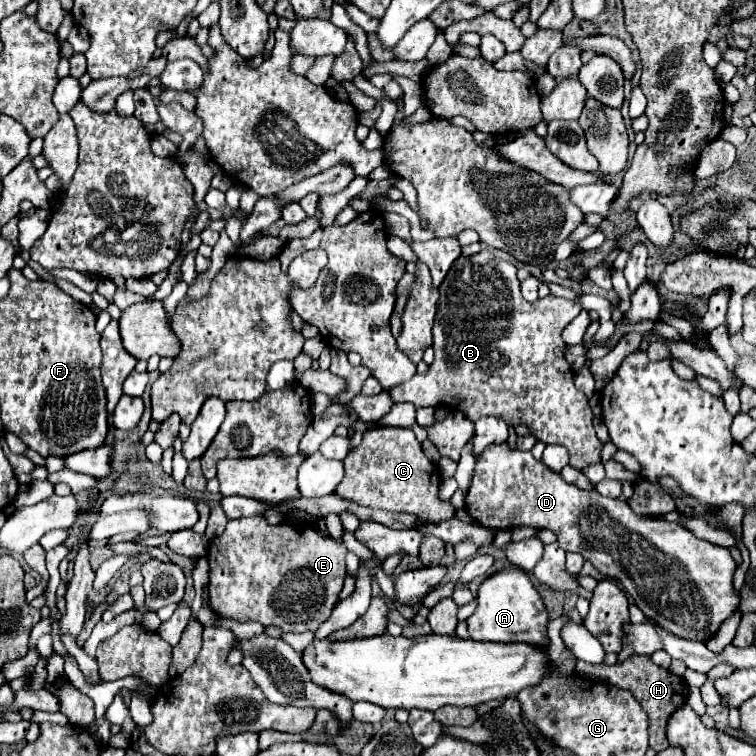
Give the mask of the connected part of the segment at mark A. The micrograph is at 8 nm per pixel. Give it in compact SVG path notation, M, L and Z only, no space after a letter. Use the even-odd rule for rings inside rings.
M503 568L501 572L487 578L477 592L477 610L467 620L469 636L477 642L525 642L531 646L549 648L547 624L549 614L539 596L533 588L529 576L523 570Z

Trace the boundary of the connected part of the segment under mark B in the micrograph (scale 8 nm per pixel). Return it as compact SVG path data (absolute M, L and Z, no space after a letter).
M481 250L475 256L459 256L439 286L441 298L437 304L437 316L433 324L433 350L435 362L425 376L413 376L411 380L389 388L389 396L395 404L411 402L415 408L445 406L449 410L463 412L469 420L477 422L483 416L497 416L509 426L523 424L543 444L561 444L569 450L569 464L583 470L591 462L601 462L603 444L593 430L593 412L589 400L573 384L573 370L563 356L565 342L561 340L563 328L583 310L577 300L565 300L559 296L545 296L539 302L527 302L521 296L515 266L507 260L495 258L489 250Z

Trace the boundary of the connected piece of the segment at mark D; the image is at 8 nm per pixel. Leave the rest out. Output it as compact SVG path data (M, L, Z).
M507 444L489 446L475 464L475 474L465 498L465 510L469 516L493 530L513 530L517 526L549 528L557 534L557 542L565 552L577 552L607 578L619 580L627 596L639 606L639 610L657 626L669 634L693 642L707 642L715 636L719 626L739 610L741 594L733 588L733 574L737 570L735 560L727 548L715 546L697 538L685 526L677 522L665 522L659 518L643 518L631 512L629 504L619 498L605 498L597 490L579 490L567 484L559 474L547 470L547 466L533 458L531 452L509 450Z

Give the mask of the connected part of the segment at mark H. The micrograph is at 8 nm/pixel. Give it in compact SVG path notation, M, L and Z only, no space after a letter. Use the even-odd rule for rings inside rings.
M629 656L623 664L615 664L615 666L605 666L604 663L595 666L595 664L587 664L587 662L577 662L577 674L629 690L635 696L635 700L641 704L641 708L649 714L649 746L657 752L669 748L669 740L665 734L667 720L687 700L689 686L683 676L677 676L671 670L653 664L649 656Z

